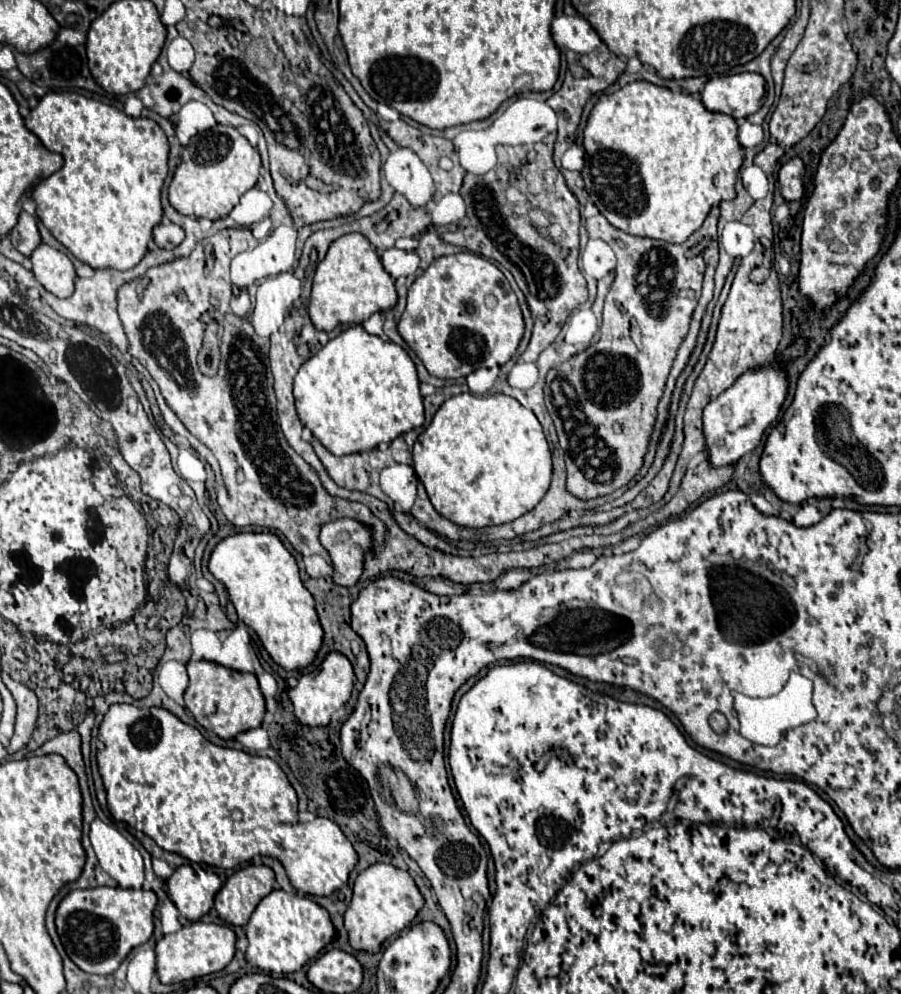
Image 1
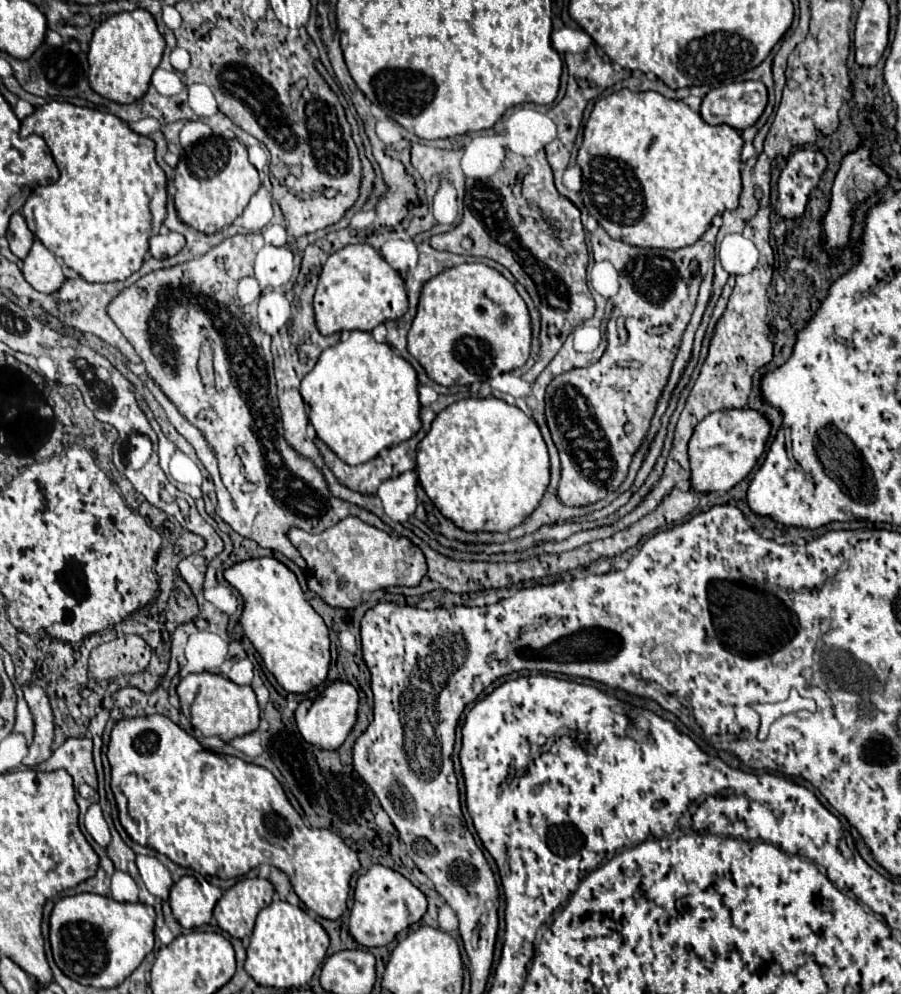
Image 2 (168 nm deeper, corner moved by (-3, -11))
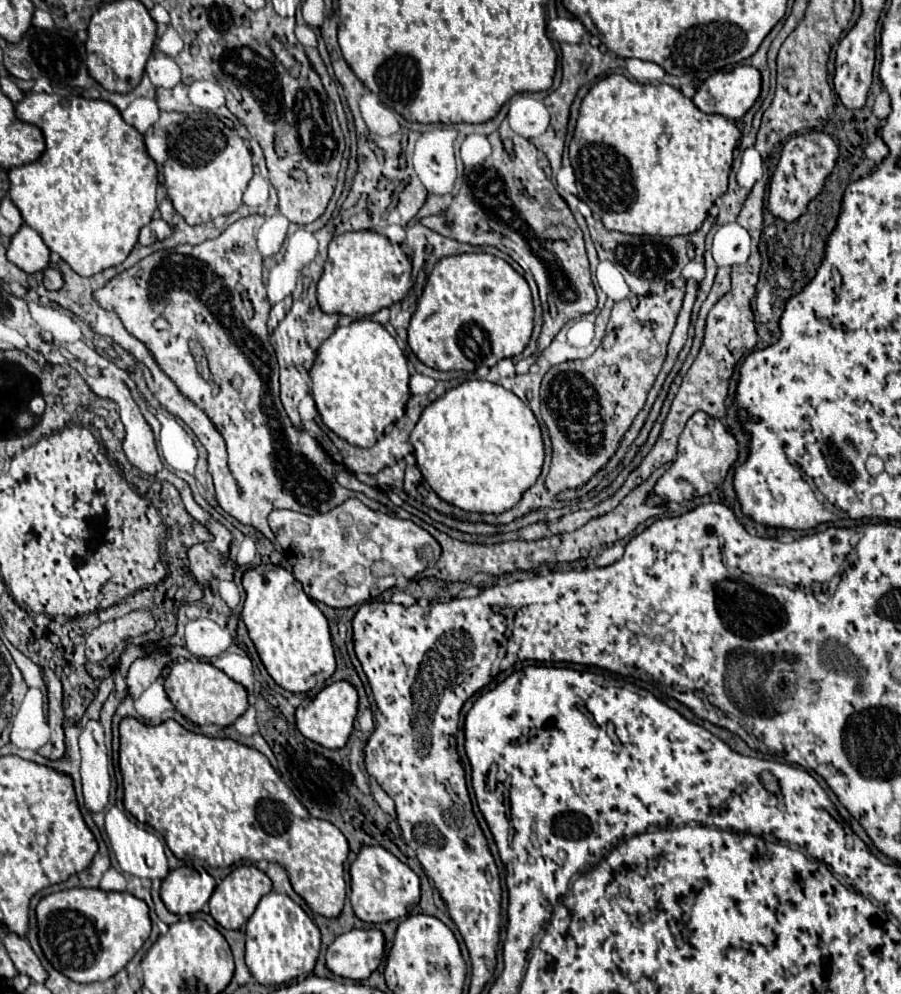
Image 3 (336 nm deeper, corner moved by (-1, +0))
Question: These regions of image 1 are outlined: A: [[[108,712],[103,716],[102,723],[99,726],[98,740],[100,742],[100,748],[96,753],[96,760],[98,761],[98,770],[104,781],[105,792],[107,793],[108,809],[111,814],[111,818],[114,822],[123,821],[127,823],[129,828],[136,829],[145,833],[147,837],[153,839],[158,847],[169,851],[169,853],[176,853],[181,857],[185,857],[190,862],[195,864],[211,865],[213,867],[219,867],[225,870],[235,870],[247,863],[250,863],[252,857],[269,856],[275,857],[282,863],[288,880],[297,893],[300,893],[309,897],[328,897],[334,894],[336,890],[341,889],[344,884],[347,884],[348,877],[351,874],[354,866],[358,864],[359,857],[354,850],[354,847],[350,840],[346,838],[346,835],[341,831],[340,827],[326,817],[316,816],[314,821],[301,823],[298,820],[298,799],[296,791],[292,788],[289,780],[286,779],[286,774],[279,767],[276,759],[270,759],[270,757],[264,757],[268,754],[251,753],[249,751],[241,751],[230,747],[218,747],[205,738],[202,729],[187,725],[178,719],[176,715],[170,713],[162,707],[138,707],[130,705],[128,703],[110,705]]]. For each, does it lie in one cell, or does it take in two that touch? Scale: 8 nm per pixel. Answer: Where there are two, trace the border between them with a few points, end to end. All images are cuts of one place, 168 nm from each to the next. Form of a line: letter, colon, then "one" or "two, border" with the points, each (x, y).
A: one

